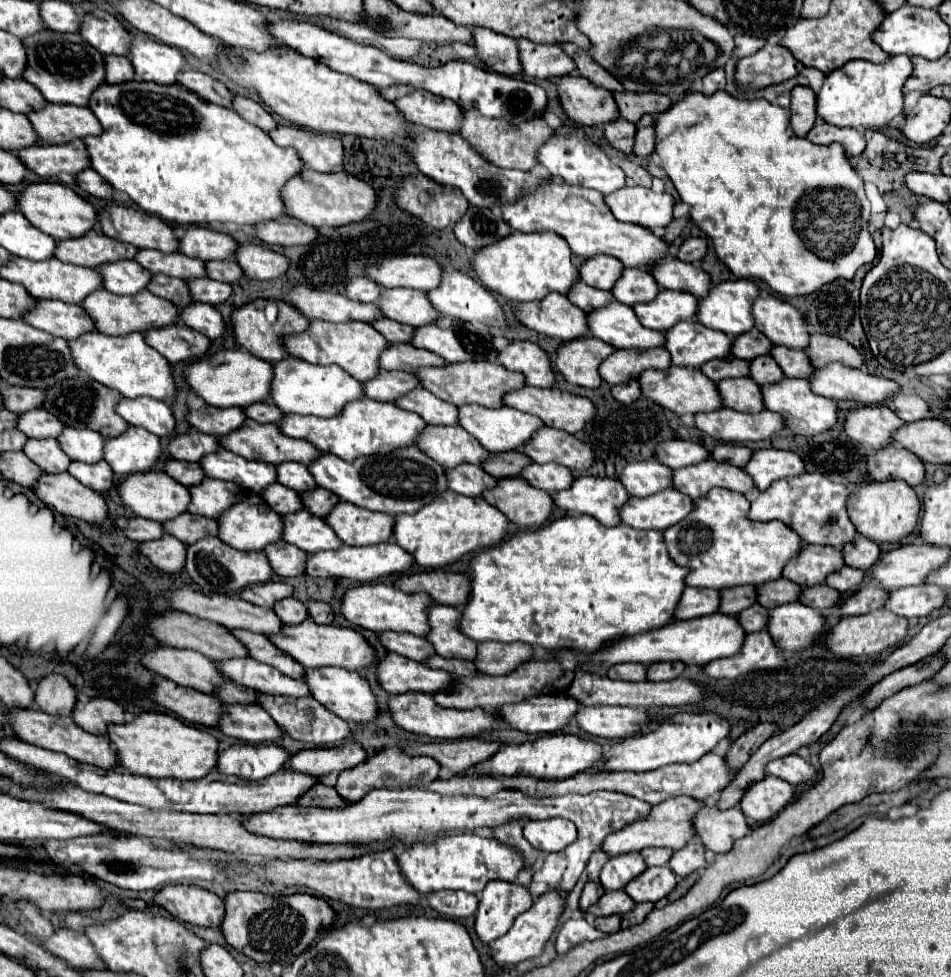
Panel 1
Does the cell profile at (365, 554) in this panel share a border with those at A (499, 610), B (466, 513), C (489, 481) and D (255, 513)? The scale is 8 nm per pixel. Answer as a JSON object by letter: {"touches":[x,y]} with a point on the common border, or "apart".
{"A":"apart","B":{"touches":[406,550]},"C":"apart","D":"apart"}

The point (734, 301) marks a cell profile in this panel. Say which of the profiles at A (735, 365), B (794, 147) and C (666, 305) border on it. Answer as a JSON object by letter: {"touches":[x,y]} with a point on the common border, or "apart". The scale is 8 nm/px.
{"A":"apart","B":{"touches":[747,278]},"C":{"touches":[697,308]}}

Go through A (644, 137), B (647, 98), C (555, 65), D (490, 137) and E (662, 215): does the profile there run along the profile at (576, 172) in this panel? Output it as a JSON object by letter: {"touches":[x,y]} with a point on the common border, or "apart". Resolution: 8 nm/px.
{"A":"apart","B":"apart","C":"apart","D":{"touches":[541,147]},"E":{"touches":[616,191]}}

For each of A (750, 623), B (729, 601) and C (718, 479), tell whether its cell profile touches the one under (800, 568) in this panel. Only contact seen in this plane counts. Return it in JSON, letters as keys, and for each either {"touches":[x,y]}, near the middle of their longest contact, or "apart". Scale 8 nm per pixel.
{"A":"apart","B":"apart","C":"apart"}

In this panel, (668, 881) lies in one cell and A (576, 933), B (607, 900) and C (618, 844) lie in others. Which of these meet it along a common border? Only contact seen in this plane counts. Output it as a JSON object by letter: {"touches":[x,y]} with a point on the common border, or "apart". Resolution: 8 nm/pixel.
{"A":"apart","B":{"touches":[629,895]},"C":"apart"}

